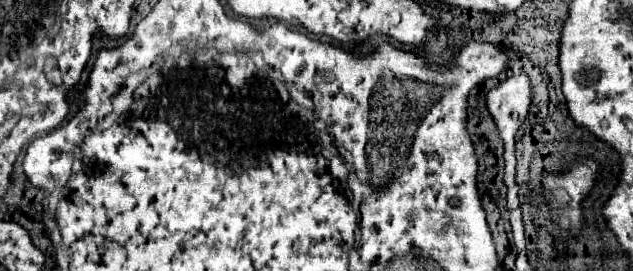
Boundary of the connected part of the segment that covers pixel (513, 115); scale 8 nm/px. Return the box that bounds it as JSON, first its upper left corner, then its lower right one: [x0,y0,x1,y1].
[486,76,532,230]

